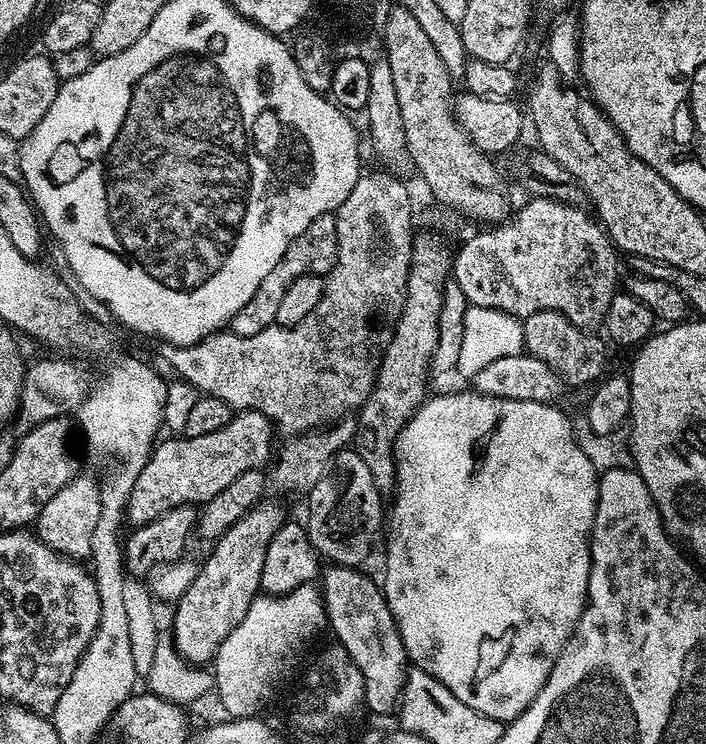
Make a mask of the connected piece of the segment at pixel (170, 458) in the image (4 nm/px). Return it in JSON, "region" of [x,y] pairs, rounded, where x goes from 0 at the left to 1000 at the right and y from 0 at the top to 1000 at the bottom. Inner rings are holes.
{"region":[[[346,551],[330,558],[327,567],[314,573],[314,578],[303,578],[303,583],[280,589],[256,585],[255,591],[228,590],[193,638],[181,665],[180,703],[183,699],[187,707],[211,704],[248,683],[286,680],[303,669],[303,664],[320,659],[337,637],[347,632],[373,630],[380,612],[381,618],[387,612],[385,586],[385,566],[365,552]]]}

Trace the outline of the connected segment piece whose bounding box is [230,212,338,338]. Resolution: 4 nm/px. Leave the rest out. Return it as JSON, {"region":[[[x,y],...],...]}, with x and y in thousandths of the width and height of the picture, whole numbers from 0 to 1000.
{"region":[[[458,285],[455,290],[445,293],[445,298],[439,298],[439,304],[433,304],[433,309],[428,309],[428,315],[422,315],[422,320],[416,320],[416,325],[411,325],[405,341],[399,341],[399,347],[394,347],[394,358],[388,358],[388,363],[377,368],[360,401],[354,401],[354,406],[348,406],[348,411],[343,411],[343,417],[337,417],[337,422],[329,425],[326,431],[329,448],[343,454],[354,454],[354,449],[365,449],[371,444],[387,440],[391,435],[394,410],[399,407],[399,399],[404,398],[407,387],[419,375],[433,368],[463,372],[476,355],[477,341],[479,315],[475,289],[469,285]]]}

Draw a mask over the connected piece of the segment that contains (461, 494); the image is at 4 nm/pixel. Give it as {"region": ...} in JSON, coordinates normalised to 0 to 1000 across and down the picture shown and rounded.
{"region":[[[673,524],[661,526],[635,527],[630,532],[615,534],[616,531],[613,531],[610,535],[602,536],[595,550],[578,563],[578,571],[564,583],[559,610],[561,660],[554,668],[554,672],[557,672],[555,677],[552,672],[552,692],[547,699],[547,715],[550,710],[550,749],[544,753],[541,794],[547,809],[552,815],[552,825],[561,833],[561,840],[567,848],[567,856],[572,864],[572,872],[579,888],[588,897],[598,899],[603,906],[620,911],[620,917],[626,917],[626,922],[632,922],[632,927],[637,927],[637,933],[643,933],[643,938],[649,938],[649,944],[660,944],[660,949],[666,949],[666,954],[677,954],[677,960],[688,960],[701,968],[724,970],[732,968],[754,948],[756,938],[762,938],[768,922],[773,922],[773,917],[779,911],[779,906],[785,901],[796,874],[805,867],[805,860],[810,856],[810,848],[816,845],[819,836],[824,831],[827,813],[833,810],[833,784],[836,782],[836,761],[839,759],[836,727],[839,723],[839,703],[844,695],[844,671],[850,663],[850,653],[847,649],[847,633],[837,624],[834,616],[830,616],[830,612],[826,610],[819,594],[814,593],[814,583],[810,582],[806,560],[803,558],[799,560],[788,550],[789,544],[786,542],[778,540],[769,543],[768,540],[745,540],[744,538],[724,538],[722,535],[700,535],[698,532],[683,532]]]}

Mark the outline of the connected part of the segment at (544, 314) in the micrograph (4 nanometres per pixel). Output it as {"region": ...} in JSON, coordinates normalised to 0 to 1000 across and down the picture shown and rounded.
{"region":[[[762,417],[756,422],[741,426],[742,466],[741,472],[751,478],[759,478],[779,497],[793,505],[800,517],[833,516],[839,519],[857,504],[856,462],[837,445],[813,438],[807,427],[785,417]]]}

